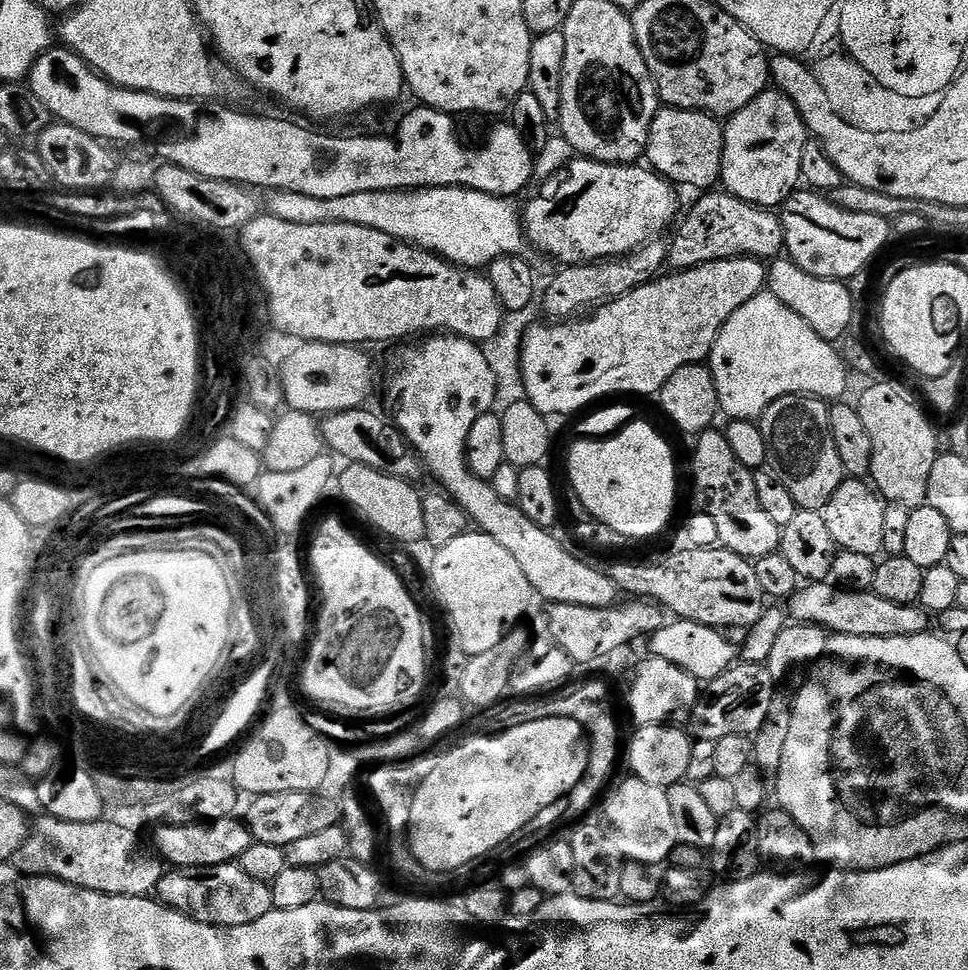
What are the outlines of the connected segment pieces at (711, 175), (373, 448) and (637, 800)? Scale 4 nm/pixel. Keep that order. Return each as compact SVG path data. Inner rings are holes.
M664 106L650 126L647 163L676 186L689 184L699 190L711 189L715 185L712 183L720 180L723 153L724 130L721 121L706 112Z
M367 407L351 408L345 412L334 412L323 417L320 435L325 445L338 454L346 454L353 464L370 466L382 474L390 474L399 480L415 481L415 476L422 472L420 455L412 449L407 438L391 419L368 412Z
M635 778L627 779L607 793L608 801L607 796L603 801L603 823L616 837L622 854L628 860L664 864L678 843L678 830L674 830L674 813L670 811L668 793L658 786L650 786L650 782L642 782Z

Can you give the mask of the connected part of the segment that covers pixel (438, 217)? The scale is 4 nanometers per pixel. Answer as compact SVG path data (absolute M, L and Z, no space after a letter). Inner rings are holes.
M413 188L406 192L363 192L346 194L346 198L309 198L307 194L293 192L272 192L266 204L271 215L286 222L299 224L321 224L327 220L341 220L343 224L366 226L370 230L382 230L396 240L404 240L416 248L426 248L444 257L449 264L458 264L469 270L484 270L499 256L519 256L525 250L526 237L522 223L522 212L515 208L506 196L491 196L469 188Z

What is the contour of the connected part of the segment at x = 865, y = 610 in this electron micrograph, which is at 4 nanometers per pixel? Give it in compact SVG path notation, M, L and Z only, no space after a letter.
M832 582L805 583L795 594L787 597L786 612L797 624L817 624L837 636L894 638L922 636L929 631L929 613L919 604L890 602L877 592L853 592L851 588L842 588Z

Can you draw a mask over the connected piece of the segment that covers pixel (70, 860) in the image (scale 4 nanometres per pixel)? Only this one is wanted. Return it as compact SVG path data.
M41 815L40 821L28 829L28 837L16 851L14 860L25 876L48 876L65 880L86 890L111 896L148 896L155 893L166 871L165 861L155 847L150 846L132 828L115 824L108 818L96 821L72 822Z

